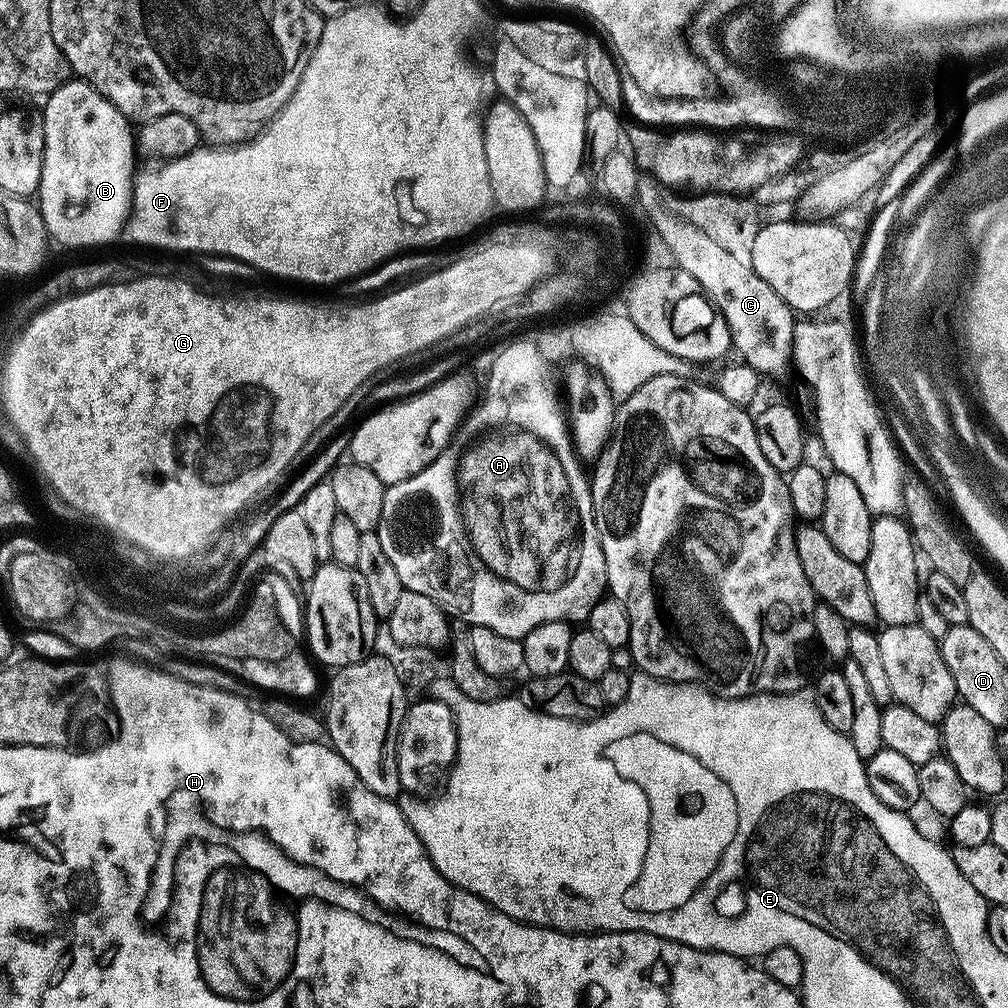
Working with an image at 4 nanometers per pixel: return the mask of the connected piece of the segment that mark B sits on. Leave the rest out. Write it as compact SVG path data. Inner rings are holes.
M71 78L72 80L60 82L50 95L43 102L44 112L42 111L42 119L44 122L44 157L42 158L42 178L40 179L40 191L38 193L38 207L41 216L44 219L45 230L47 235L57 240L60 244L65 244L68 248L96 248L99 244L108 244L111 240L116 240L120 236L120 231L125 231L126 225L130 220L132 211L132 182L134 179L134 169L137 167L138 161L137 147L134 145L134 128L130 123L129 117L124 116L118 110L118 106L114 106L107 100L93 84L79 78Z

